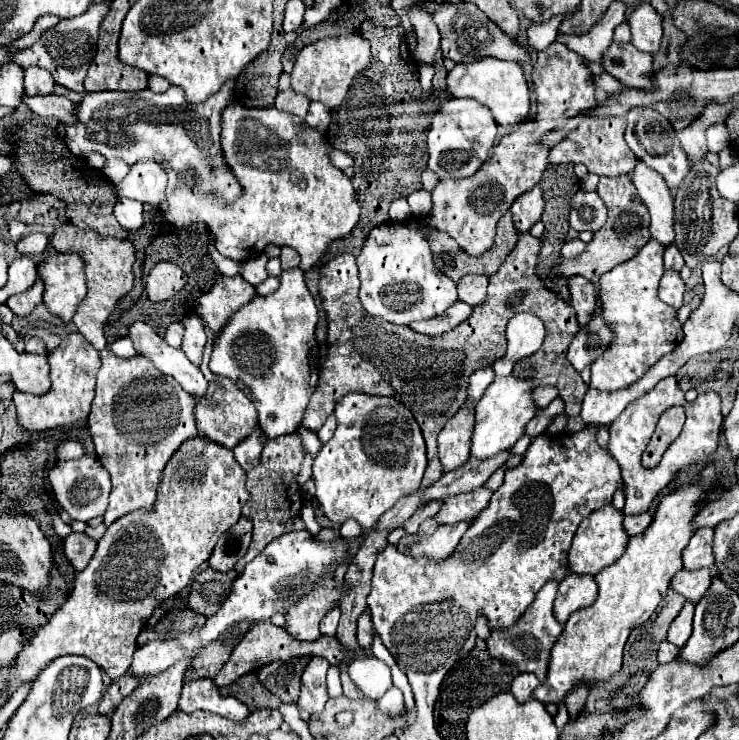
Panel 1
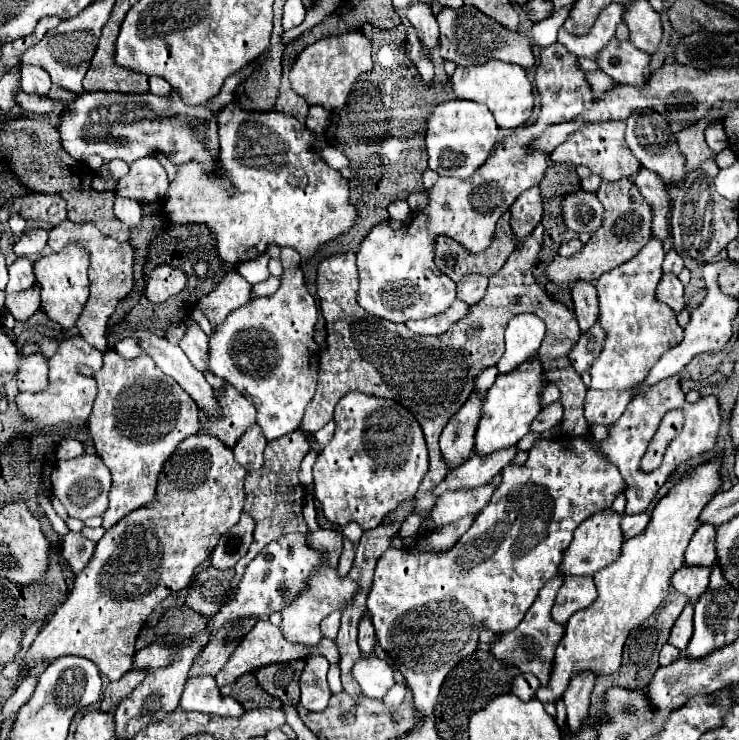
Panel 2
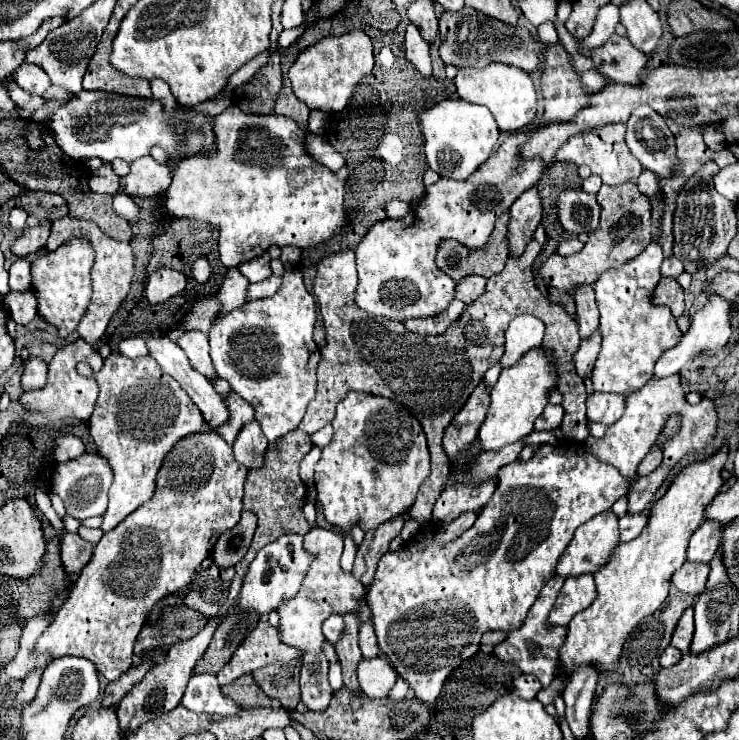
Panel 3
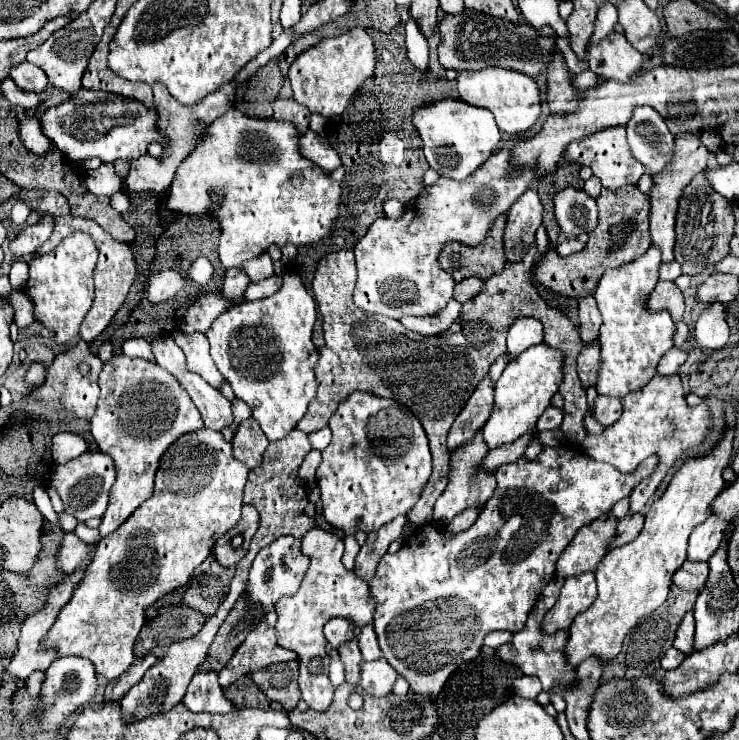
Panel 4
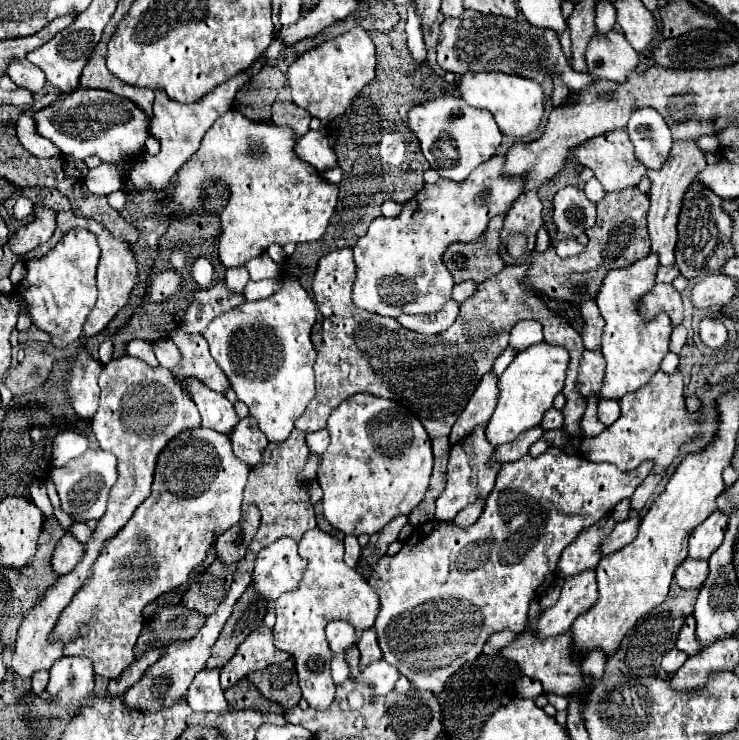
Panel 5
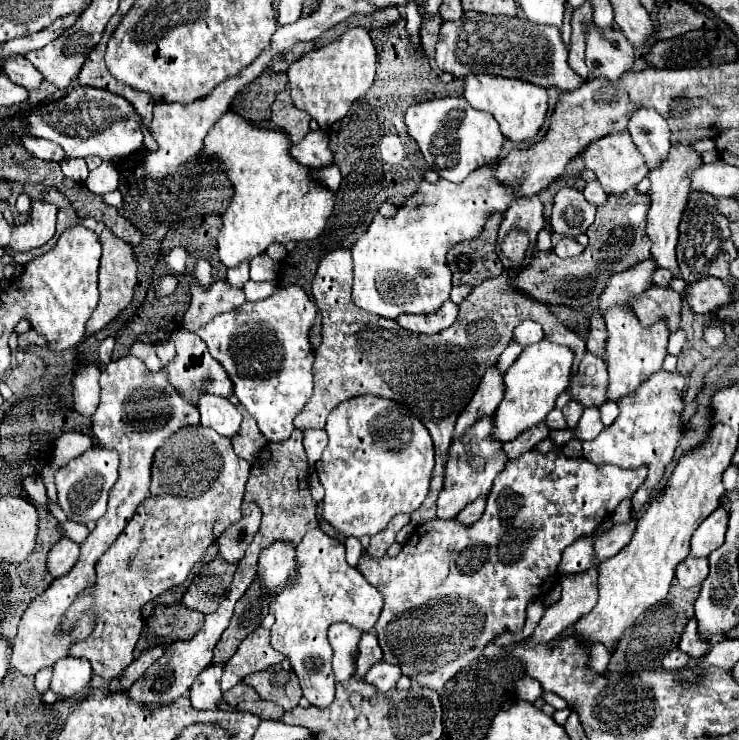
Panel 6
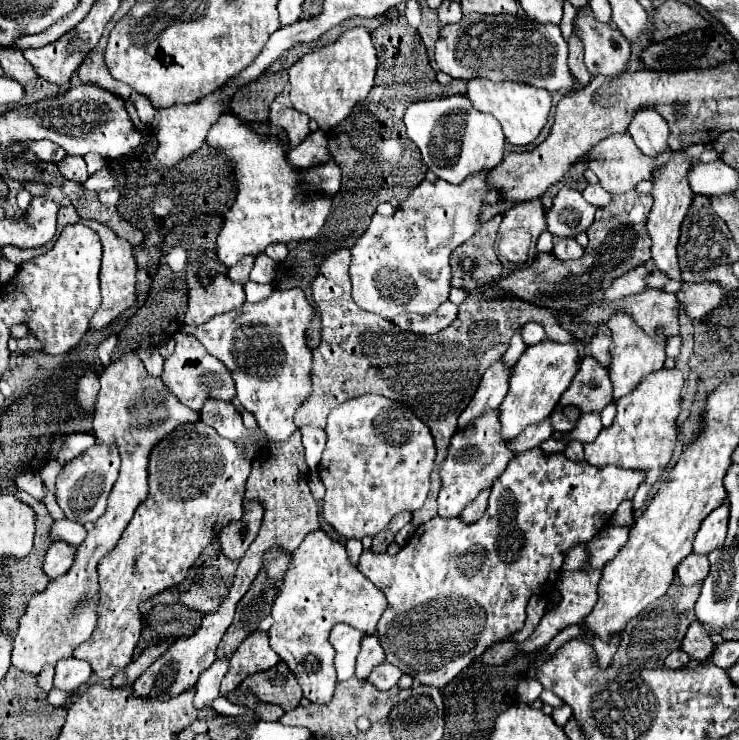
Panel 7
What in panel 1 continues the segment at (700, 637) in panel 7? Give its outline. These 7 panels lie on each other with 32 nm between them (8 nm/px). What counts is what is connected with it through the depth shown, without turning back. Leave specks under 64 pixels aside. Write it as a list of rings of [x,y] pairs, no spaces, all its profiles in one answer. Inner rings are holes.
[[[686,602],[682,612],[676,616],[676,620],[668,630],[668,642],[672,642],[678,648],[684,648],[684,644],[688,642],[688,636],[692,634],[692,616],[694,616],[694,604]]]

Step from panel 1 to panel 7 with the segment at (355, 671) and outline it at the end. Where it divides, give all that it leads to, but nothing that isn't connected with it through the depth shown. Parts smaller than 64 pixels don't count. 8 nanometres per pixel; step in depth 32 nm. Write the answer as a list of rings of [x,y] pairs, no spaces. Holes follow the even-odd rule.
[[[384,662],[384,664],[380,664],[380,666],[374,668],[374,672],[370,674],[368,682],[372,682],[378,690],[390,690],[390,688],[394,688],[398,684],[400,676],[402,676],[400,668]]]

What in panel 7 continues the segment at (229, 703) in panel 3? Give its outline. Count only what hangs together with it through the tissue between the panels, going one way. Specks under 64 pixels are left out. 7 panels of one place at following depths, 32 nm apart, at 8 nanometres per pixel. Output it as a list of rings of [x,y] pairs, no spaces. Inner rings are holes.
[[[228,658],[216,660],[196,682],[196,696],[194,696],[194,704],[196,708],[206,708],[206,702],[214,700],[220,696],[220,680],[226,676],[228,672]]]

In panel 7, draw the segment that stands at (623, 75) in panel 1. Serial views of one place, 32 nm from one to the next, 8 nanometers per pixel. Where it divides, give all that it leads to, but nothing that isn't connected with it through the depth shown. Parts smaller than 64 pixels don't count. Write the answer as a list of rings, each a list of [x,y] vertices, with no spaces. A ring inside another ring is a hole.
[[[590,8],[580,10],[572,22],[584,44],[584,62],[592,76],[618,76],[630,58],[628,40],[608,24],[600,24]]]

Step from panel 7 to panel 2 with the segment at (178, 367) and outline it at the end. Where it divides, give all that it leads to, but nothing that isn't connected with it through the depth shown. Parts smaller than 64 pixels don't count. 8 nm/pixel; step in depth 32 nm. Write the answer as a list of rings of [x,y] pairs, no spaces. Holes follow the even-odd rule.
[[[190,324],[184,338],[180,340],[180,348],[190,358],[192,366],[200,372],[210,372],[208,368],[208,336],[200,330],[200,326]]]

